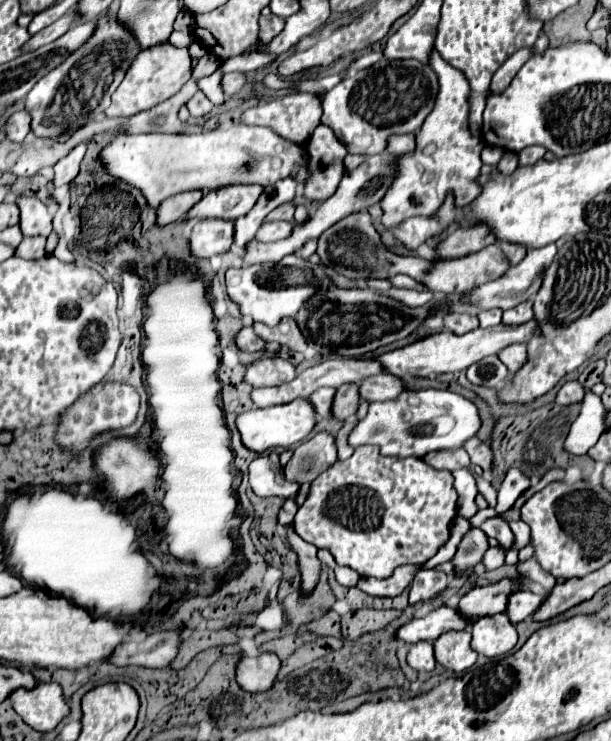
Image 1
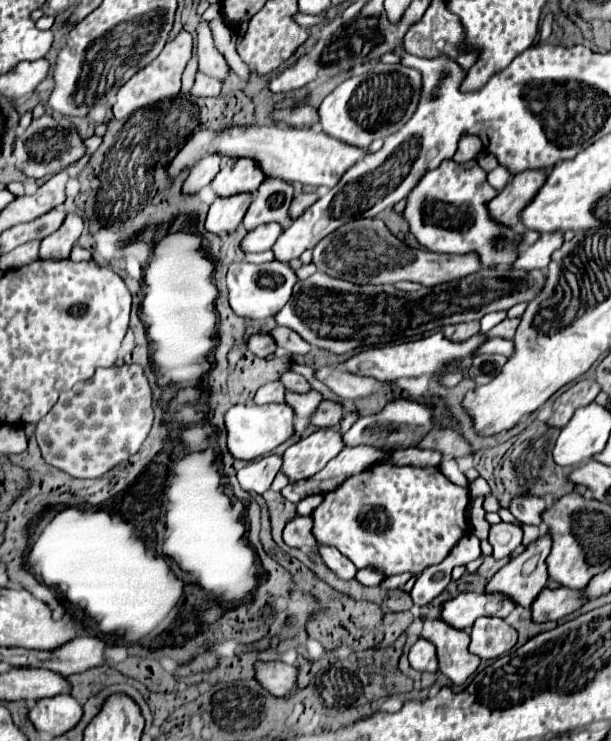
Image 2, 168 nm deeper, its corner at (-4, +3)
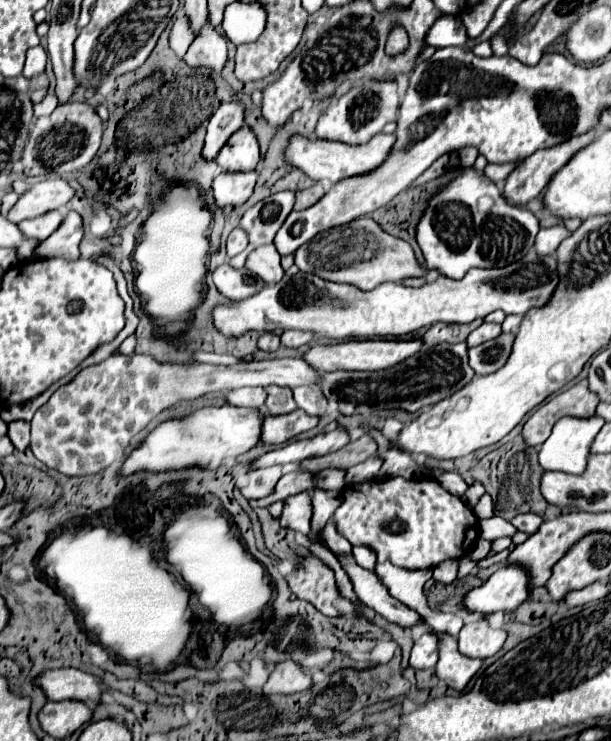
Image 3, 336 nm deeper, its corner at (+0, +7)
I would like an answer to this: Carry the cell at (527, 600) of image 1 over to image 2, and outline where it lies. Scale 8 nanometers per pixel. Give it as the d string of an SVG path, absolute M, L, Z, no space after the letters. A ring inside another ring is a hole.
M544 587L532 603L532 621L536 623L556 621L576 611L582 605L584 605L584 597L580 591L568 587L558 587L558 589Z

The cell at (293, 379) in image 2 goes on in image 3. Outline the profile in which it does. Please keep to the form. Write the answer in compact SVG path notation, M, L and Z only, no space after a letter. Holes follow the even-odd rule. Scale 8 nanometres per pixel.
M296 387L294 401L302 411L306 411L308 415L316 415L316 417L322 417L328 407L328 401L318 391L318 387Z

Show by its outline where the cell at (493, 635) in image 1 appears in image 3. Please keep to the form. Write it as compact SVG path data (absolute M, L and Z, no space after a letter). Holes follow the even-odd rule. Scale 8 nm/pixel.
M482 617L480 621L462 627L462 631L458 633L458 651L472 659L486 659L498 653L504 641L506 641L506 631L490 627L488 619Z

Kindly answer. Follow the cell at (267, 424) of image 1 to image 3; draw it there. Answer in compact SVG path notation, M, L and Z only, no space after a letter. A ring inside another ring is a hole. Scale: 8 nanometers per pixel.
M204 407L190 415L168 419L156 425L146 439L124 459L118 469L118 477L128 477L140 471L148 473L164 473L164 471L180 471L180 469L216 469L224 457L238 457L260 441L260 419L264 415L256 411L248 411L244 407Z

